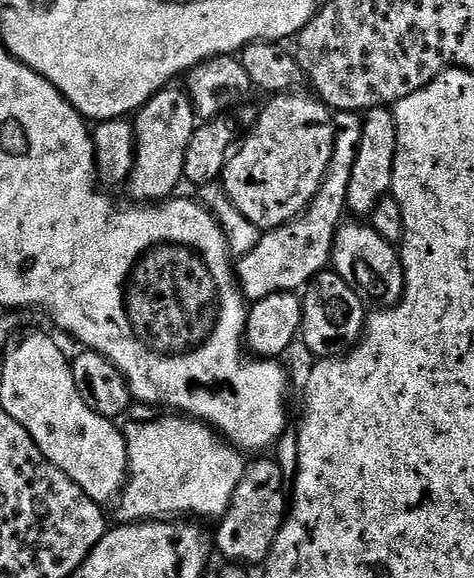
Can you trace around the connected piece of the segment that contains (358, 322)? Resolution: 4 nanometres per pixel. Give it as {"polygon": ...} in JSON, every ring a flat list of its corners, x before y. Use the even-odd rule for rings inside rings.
{"polygon":[[334,272,318,274,312,282,307,283,301,294,303,303,303,325,301,327,301,342,307,345,316,359,333,358,352,349,363,334,365,321,365,304]]}

